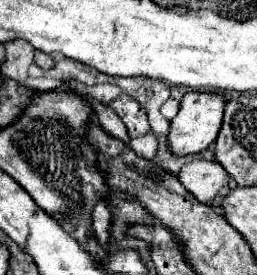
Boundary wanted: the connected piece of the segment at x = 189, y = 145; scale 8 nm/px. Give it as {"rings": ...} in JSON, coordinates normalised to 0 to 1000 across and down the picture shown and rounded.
{"rings":[[[778,331],[724,338],[700,375],[693,418],[661,440],[654,542],[669,549],[669,564],[685,564],[685,571],[747,564],[747,556],[778,556],[794,542],[825,535],[856,484],[856,462],[864,462],[872,375],[879,375],[879,360],[856,338],[778,338]]]}

